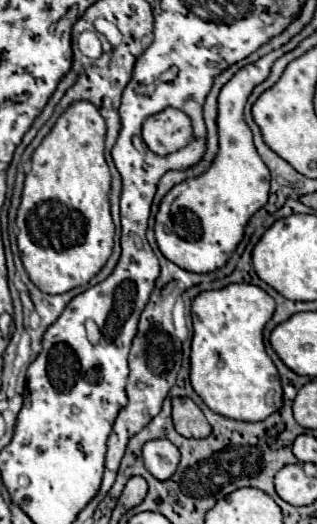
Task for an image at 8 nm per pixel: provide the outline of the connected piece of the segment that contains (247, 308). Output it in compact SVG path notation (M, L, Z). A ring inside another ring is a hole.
M230 283L222 289L202 291L192 301L192 353L190 353L190 383L204 403L228 419L262 421L282 405L282 387L276 365L264 351L262 329L274 313L274 299L260 287L248 283Z

